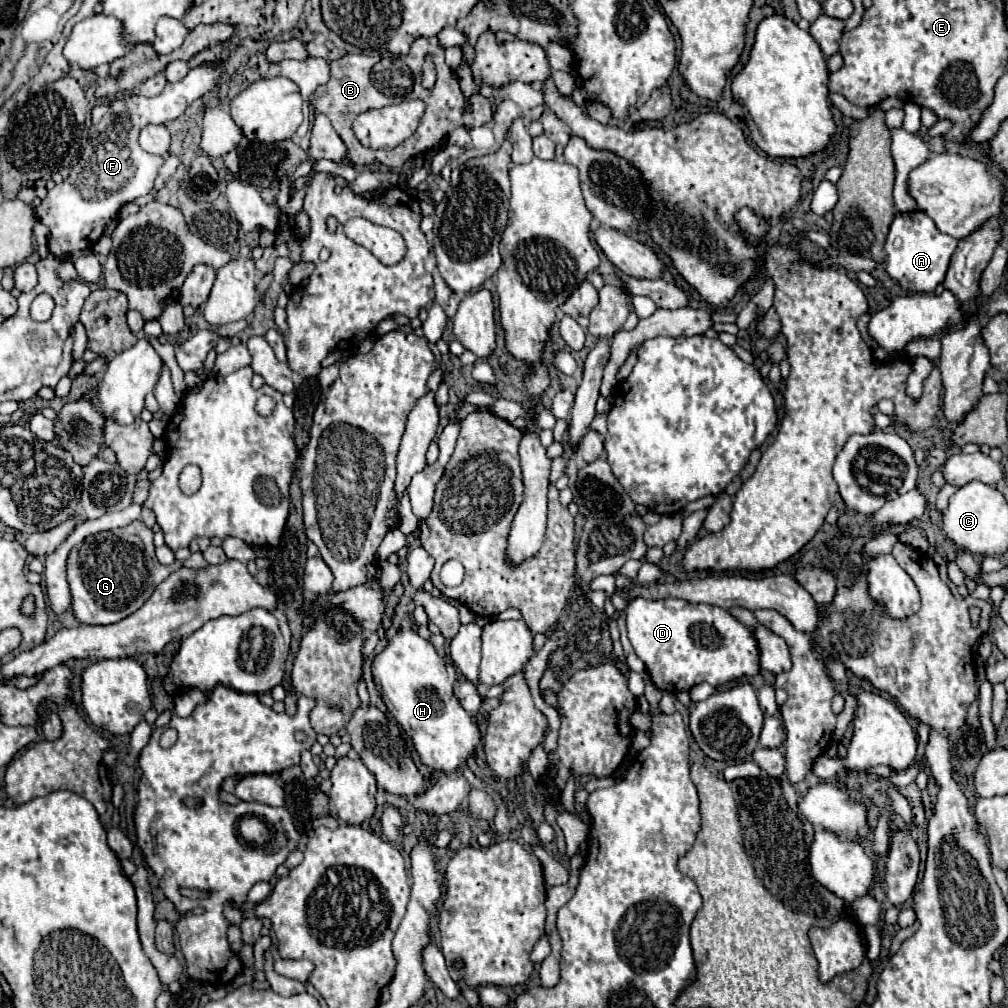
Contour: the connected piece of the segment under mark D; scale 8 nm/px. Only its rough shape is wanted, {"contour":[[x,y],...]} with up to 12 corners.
{"contour":[[636,598],[634,652],[664,692],[760,670],[750,628],[718,606]]}

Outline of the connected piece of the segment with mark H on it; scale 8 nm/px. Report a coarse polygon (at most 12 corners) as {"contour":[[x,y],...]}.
{"contour":[[398,630],[374,658],[378,694],[424,766],[454,772],[480,730],[456,670]]}

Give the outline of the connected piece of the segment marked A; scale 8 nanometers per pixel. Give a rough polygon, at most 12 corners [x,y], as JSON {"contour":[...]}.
{"contour":[[920,210],[898,214],[886,270],[902,290],[934,292],[956,240]]}

